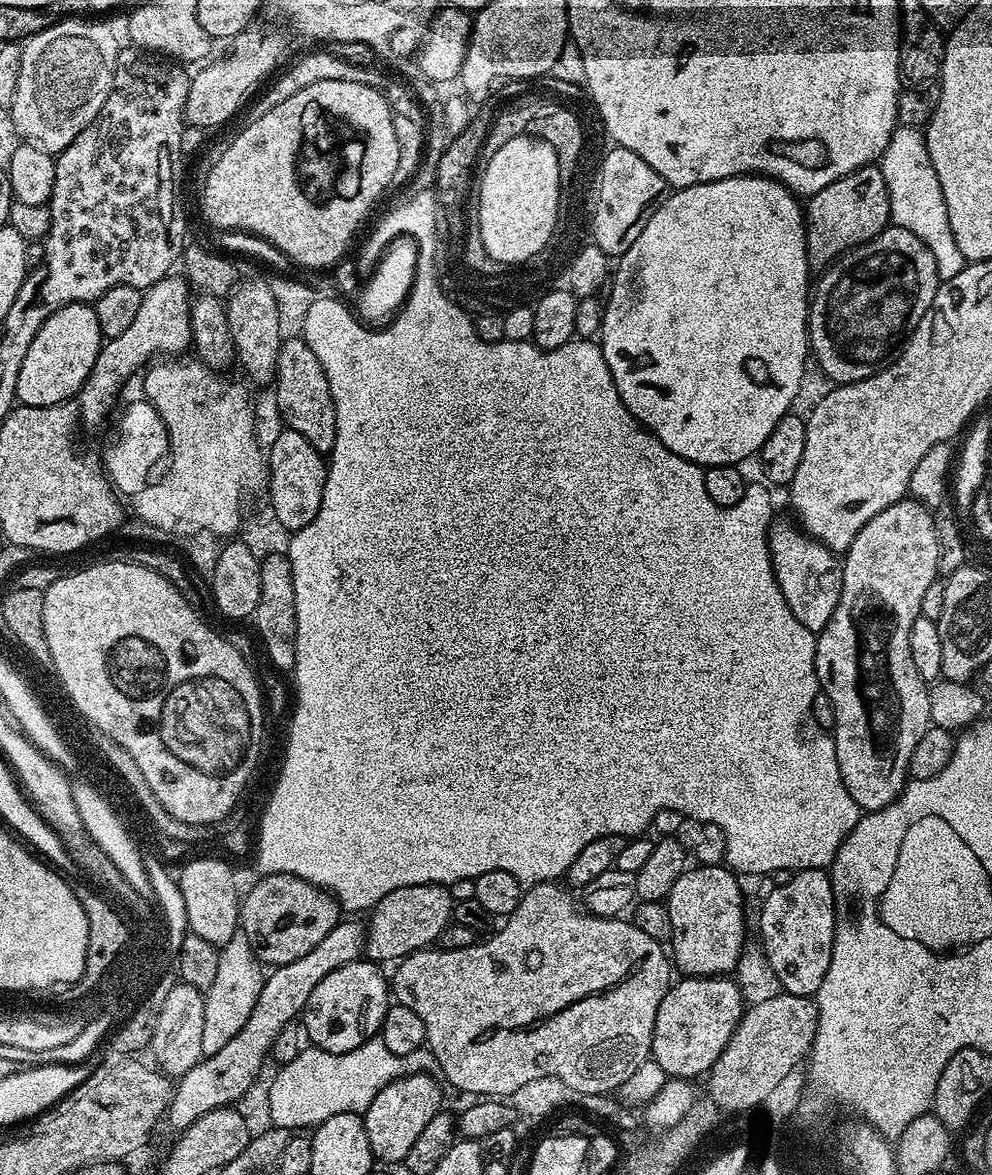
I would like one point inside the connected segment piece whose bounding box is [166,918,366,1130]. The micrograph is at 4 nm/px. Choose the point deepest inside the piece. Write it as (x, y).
(219, 1080)

